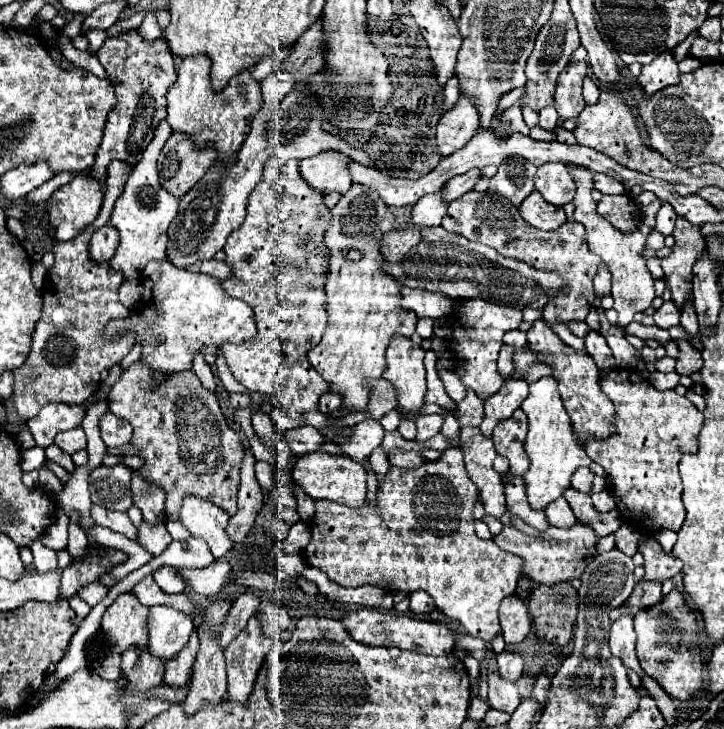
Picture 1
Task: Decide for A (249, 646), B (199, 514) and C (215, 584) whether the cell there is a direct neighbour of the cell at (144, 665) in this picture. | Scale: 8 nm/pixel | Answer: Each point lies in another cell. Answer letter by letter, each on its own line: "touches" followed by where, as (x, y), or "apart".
A: apart
B: apart
C: apart

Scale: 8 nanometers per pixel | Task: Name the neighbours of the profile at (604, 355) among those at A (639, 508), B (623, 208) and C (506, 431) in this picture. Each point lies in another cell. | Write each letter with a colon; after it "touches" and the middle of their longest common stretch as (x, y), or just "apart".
A: touches (608, 369)
B: apart
C: apart

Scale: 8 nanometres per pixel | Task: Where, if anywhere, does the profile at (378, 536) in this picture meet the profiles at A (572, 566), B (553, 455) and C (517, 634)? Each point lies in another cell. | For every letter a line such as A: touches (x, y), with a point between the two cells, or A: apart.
A: touches (511, 552)
B: apart
C: touches (499, 607)

